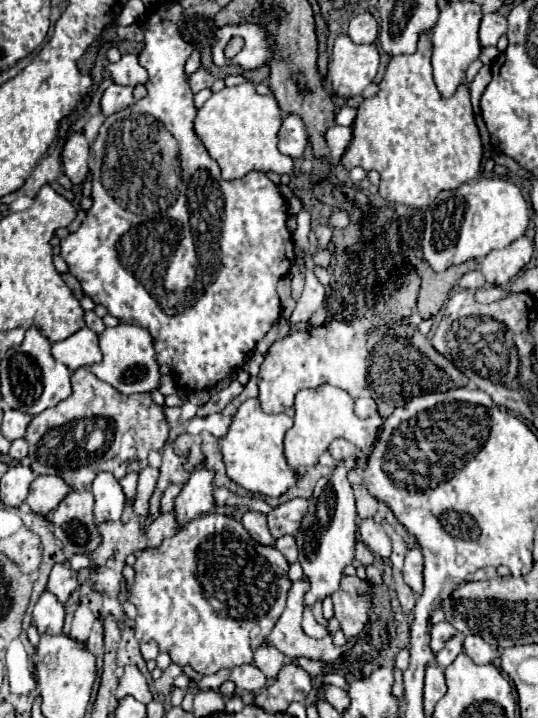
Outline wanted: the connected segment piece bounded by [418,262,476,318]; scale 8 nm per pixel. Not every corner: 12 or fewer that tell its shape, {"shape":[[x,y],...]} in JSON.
{"shape":[[474,262],[434,272],[420,270],[418,314],[432,318]]}

